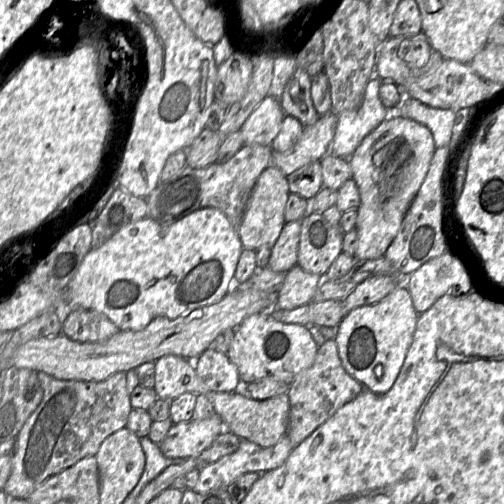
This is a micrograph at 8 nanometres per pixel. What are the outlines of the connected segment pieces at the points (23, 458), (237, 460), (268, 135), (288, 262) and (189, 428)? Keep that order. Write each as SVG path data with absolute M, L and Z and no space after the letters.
M44 371L37 374L44 394L15 438L11 473L3 489L11 498L27 498L51 476L85 457L95 456L109 435L126 427L132 411L124 371L102 381L58 379Z
M285 435L274 446L270 447L261 447L248 440L240 439L240 444L233 453L218 459L214 463L198 467L200 476L192 490L197 493L208 493L217 489L226 489L231 482L245 473L258 472L262 474L274 470L286 461L293 448Z
M267 95L250 114L240 129L243 135L244 144L271 146L273 140L281 130L284 117L285 113L280 105L279 99Z
M301 220L285 223L282 232L271 248L268 268L287 273L296 266Z
M215 413L206 419L173 424L159 446L171 459L199 458L223 430L224 423Z

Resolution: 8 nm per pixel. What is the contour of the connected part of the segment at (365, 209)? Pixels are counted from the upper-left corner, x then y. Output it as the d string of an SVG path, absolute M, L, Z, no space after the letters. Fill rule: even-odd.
M389 116L363 139L349 158L352 179L360 194L355 227L357 259L372 260L385 255L427 175L435 149L428 127L406 117Z

